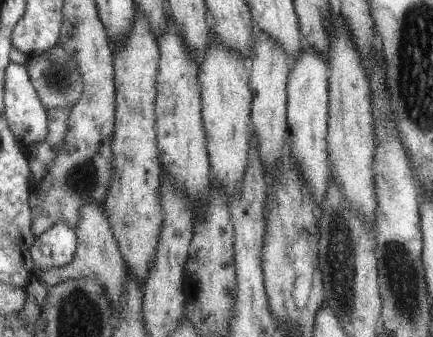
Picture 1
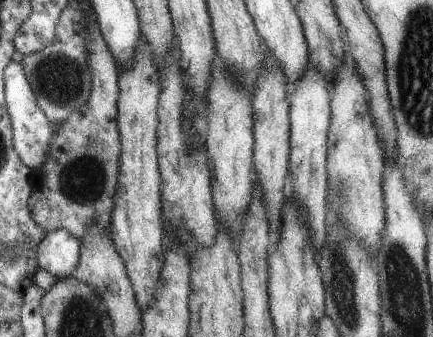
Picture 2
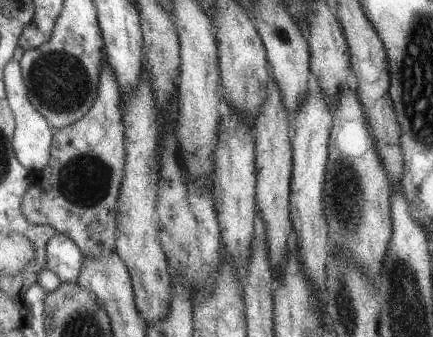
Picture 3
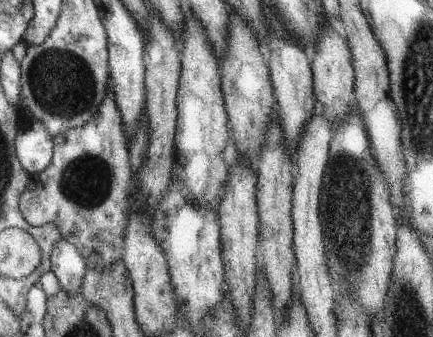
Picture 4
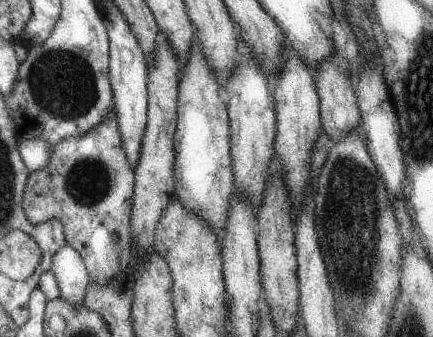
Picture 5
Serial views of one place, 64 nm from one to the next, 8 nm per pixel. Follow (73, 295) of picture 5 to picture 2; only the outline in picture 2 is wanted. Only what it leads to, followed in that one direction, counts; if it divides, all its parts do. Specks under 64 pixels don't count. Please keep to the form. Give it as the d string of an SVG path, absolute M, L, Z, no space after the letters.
M51 230L37 246L39 270L51 272L57 280L71 278L79 262L81 242L67 230Z

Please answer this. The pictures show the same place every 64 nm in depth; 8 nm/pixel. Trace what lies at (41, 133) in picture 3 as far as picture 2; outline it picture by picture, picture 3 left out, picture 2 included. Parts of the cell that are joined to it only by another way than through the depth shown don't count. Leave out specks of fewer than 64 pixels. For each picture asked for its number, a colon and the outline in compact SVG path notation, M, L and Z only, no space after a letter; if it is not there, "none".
2: M15 64L15 68L5 68L5 102L7 102L9 118L13 122L13 146L15 146L15 152L19 154L21 162L27 168L37 172L37 168L41 168L41 164L47 158L49 142L51 142L51 136L55 134L55 124L51 124L47 120L47 116L43 114L43 110L37 106L31 84L29 84L29 80L25 76L23 66L19 66L19 64Z

